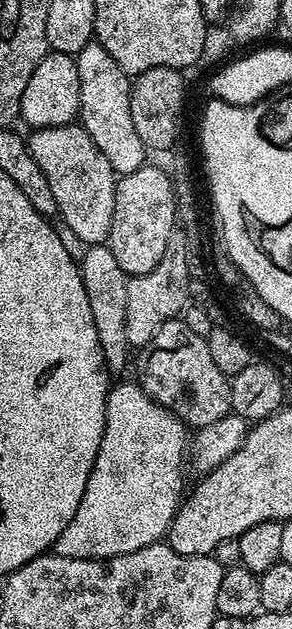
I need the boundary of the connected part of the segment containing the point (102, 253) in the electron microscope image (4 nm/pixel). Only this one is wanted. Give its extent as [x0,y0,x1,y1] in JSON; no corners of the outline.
[80,244,130,373]

